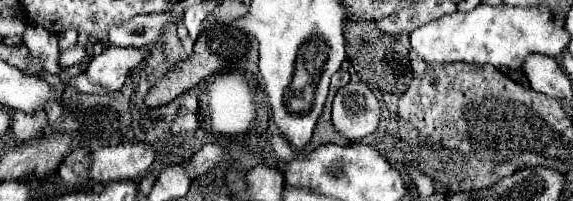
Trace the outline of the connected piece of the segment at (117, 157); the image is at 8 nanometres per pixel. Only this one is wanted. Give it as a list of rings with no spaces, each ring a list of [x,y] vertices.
[[[119,144],[119,146],[105,146],[93,152],[93,164],[91,164],[91,178],[95,182],[121,182],[131,180],[135,182],[141,176],[147,176],[153,172],[151,164],[155,162],[155,150],[149,144]]]

